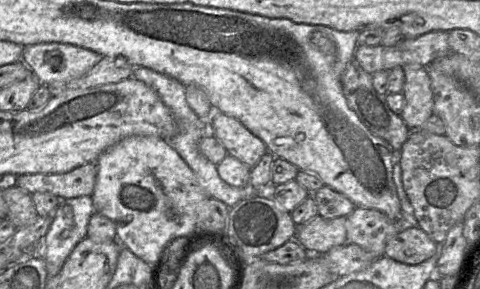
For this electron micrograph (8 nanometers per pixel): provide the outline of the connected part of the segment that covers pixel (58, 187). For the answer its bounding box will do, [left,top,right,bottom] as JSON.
[16,163,97,198]

